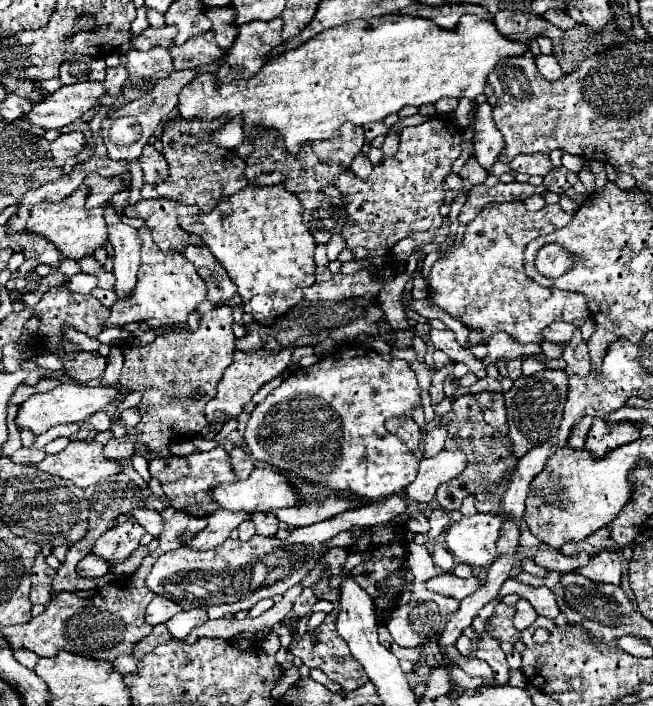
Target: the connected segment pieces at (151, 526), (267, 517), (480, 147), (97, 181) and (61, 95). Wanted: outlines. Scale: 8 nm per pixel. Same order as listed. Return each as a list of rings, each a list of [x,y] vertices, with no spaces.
[[[134,509],[130,515],[132,515],[138,523],[142,523],[142,527],[144,527],[152,537],[158,537],[158,535],[162,533],[164,519],[160,517],[160,513],[148,511],[148,509]]]
[[[254,513],[252,517],[256,525],[256,533],[264,537],[274,537],[278,531],[278,519],[274,519],[270,513]]]
[[[482,103],[476,111],[476,135],[474,135],[474,155],[478,157],[478,163],[490,171],[492,163],[498,161],[498,155],[504,147],[502,133],[496,129],[492,121],[492,105]]]
[[[90,173],[84,183],[90,187],[90,195],[88,195],[88,203],[86,203],[88,209],[104,205],[108,199],[112,199],[114,193],[124,191],[128,187],[120,177],[102,177],[96,173]]]
[[[98,81],[64,85],[56,93],[48,95],[46,101],[36,103],[32,113],[26,115],[26,121],[44,129],[62,129],[92,109],[104,93],[106,87]]]

